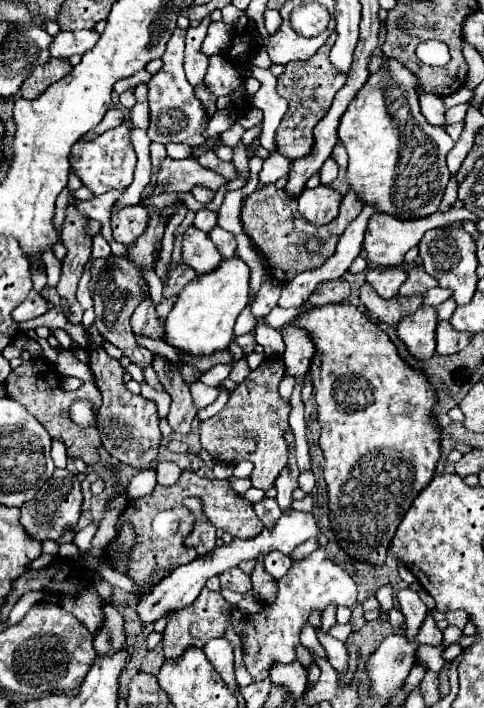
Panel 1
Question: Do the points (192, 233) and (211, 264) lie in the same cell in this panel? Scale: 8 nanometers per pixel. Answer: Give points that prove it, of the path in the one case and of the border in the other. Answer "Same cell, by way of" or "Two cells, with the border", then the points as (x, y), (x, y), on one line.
Same cell, by way of (207, 248)

